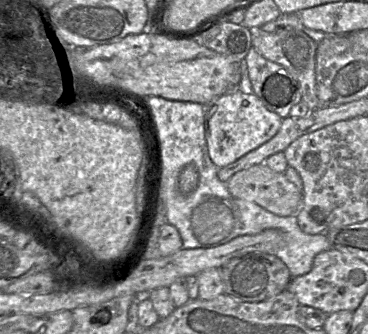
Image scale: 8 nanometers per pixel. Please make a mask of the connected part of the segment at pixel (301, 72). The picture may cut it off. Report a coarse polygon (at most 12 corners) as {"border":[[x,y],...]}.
{"border":[[250,29],[252,46],[295,79],[301,101],[322,109],[318,43],[301,30]]}

